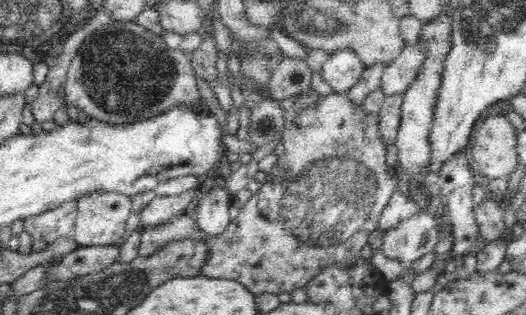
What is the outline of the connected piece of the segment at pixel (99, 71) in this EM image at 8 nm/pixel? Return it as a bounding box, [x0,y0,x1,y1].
[63,20,200,124]

